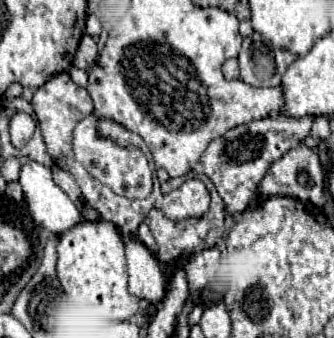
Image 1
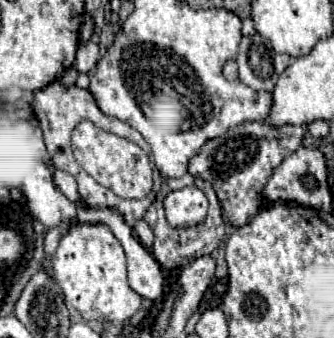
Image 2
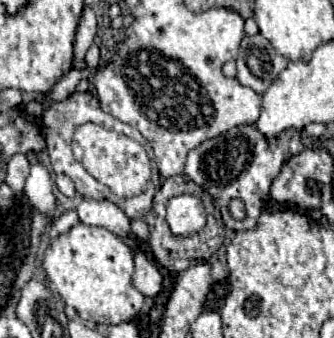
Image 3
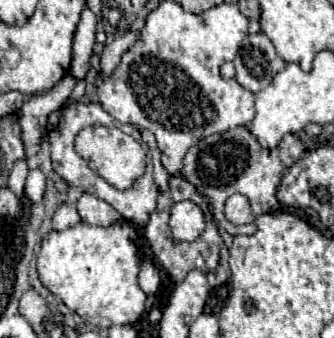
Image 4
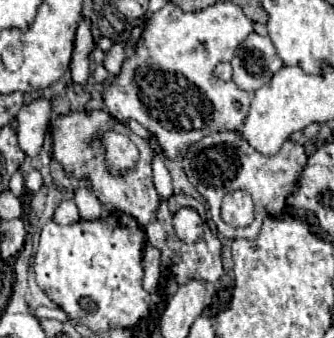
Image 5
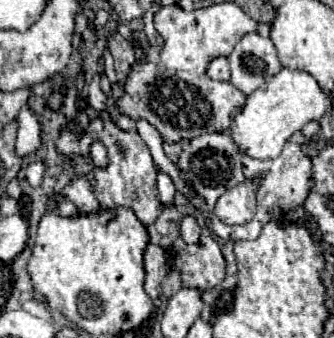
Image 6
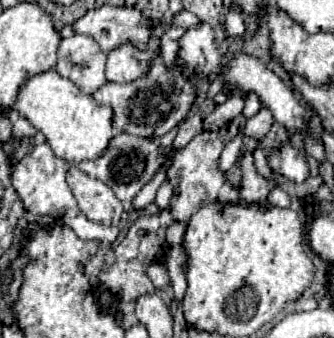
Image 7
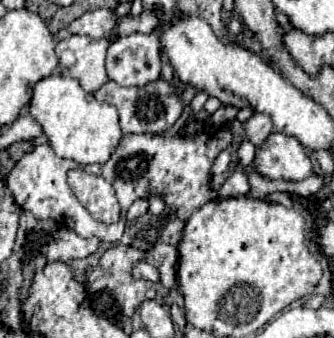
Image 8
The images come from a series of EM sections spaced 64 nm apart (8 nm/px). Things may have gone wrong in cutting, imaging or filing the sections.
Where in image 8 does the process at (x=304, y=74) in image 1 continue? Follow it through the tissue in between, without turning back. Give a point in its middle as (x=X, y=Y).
(x=79, y=129)

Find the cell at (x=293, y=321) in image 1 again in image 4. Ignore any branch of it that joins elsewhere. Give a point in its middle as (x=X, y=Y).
(x=289, y=281)

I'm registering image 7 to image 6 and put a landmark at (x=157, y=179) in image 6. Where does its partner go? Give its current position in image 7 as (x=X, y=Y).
(x=176, y=179)

